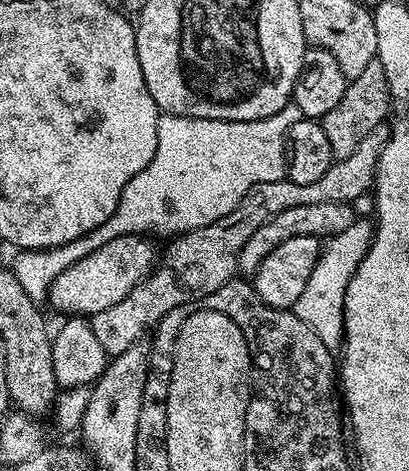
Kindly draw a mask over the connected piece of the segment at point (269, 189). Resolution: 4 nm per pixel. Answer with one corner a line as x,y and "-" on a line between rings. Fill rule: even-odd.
384,128
376,129
351,155
334,160
333,165
323,175
323,179
315,179
315,183
291,183
288,179
275,183
259,183
231,211
231,215
223,215
223,219
215,219
202,229
193,229
172,238
173,241
166,249
159,264
150,272
141,284
137,285
115,307
107,307
107,311
94,313
91,324
95,331
95,339
103,346
106,358
112,359
123,355
127,347
138,344
141,337
150,327
156,327
167,315
167,311
184,305
192,306
201,303
205,296
211,295
219,287
236,278
237,256
243,251
243,243
263,227
271,217
279,215
279,211
288,211
290,207
303,207
303,203
357,203
361,196
372,190
377,179
377,164
381,148
385,145
387,133
-
192,301
195,301
192,303
-
149,325
149,326
148,326

